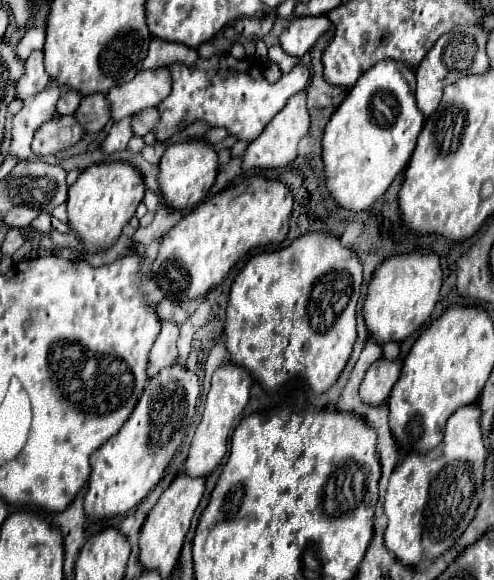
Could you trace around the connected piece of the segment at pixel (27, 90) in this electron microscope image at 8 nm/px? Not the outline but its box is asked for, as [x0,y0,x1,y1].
[17,51,51,99]

